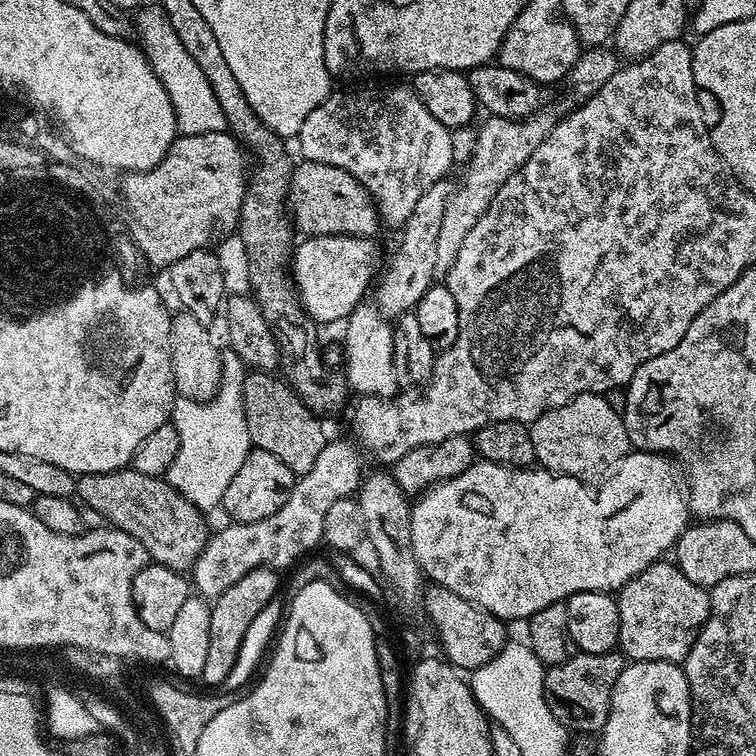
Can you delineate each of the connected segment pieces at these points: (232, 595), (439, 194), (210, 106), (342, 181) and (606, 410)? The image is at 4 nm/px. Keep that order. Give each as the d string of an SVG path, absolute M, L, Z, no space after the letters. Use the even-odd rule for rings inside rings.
M255 568L242 574L242 578L234 582L234 586L211 601L210 643L207 646L206 666L201 672L203 682L223 685L230 670L234 670L234 662L238 662L238 650L242 650L242 642L246 642L246 630L250 630L254 618L258 618L258 614L266 610L269 602L277 599L280 576L281 573L274 568Z
M445 178L434 182L430 190L426 190L426 194L422 194L422 198L414 202L414 210L410 210L410 218L406 218L406 222L402 225L403 232L405 231L404 241L401 242L400 249L393 254L384 277L382 277L382 272L374 288L374 292L376 290L374 303L382 315L395 318L404 312L413 311L422 298L422 294L426 294L426 290L431 288L437 279L435 263L438 230L441 229L442 218L446 216L447 202L452 196L453 189L453 181Z
M158 2L143 5L135 15L134 26L142 36L144 53L148 63L155 70L156 76L166 88L171 105L175 110L176 129L179 135L193 136L194 134L216 133L223 131L227 124L221 106L214 95L213 87L206 81L205 72L199 69L186 51L186 46L178 39L174 26L170 24L168 15Z
M301 159L292 169L292 186L290 189L290 208L294 213L294 228L297 233L303 234L305 237L309 236L366 236L369 238L375 237L376 230L382 226L380 219L380 213L378 211L378 205L373 200L372 195L369 194L364 187L362 187L358 181L349 174L346 170L342 170L338 166L330 166L329 164L323 164L322 162L314 162L313 160Z
M583 392L543 412L531 421L530 431L539 467L585 482L603 481L619 468L630 451L623 415L614 413L603 395L594 392Z

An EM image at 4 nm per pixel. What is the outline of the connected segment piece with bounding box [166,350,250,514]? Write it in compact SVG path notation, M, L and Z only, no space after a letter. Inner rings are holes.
M231 350L221 351L222 378L218 390L212 399L203 402L198 400L177 399L172 405L170 422L178 430L178 454L174 454L174 462L170 462L166 473L168 485L178 490L193 506L201 512L211 513L211 508L219 509L224 502L226 486L230 486L234 474L238 474L238 466L249 454L250 441L246 430L246 418L242 410L242 382L246 375L246 365L237 352Z

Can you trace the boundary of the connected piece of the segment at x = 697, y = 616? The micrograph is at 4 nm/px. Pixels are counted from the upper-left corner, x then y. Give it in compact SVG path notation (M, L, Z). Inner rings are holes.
M657 562L650 565L619 589L620 643L618 648L629 661L684 661L690 654L698 634L703 630L708 616L712 613L712 597L709 589L690 582L690 578L686 578L686 574L682 574L682 570L676 567L675 563L664 563Z

